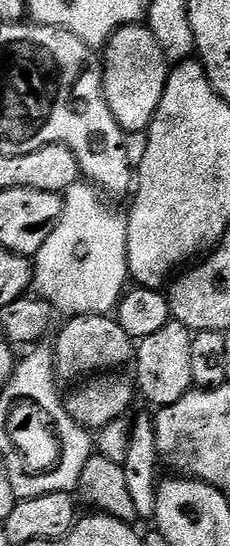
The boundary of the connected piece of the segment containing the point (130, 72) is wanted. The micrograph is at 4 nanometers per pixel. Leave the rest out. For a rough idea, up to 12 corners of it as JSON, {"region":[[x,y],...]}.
{"region":[[143,23],[107,40],[109,111],[146,134],[161,107],[167,56]]}

